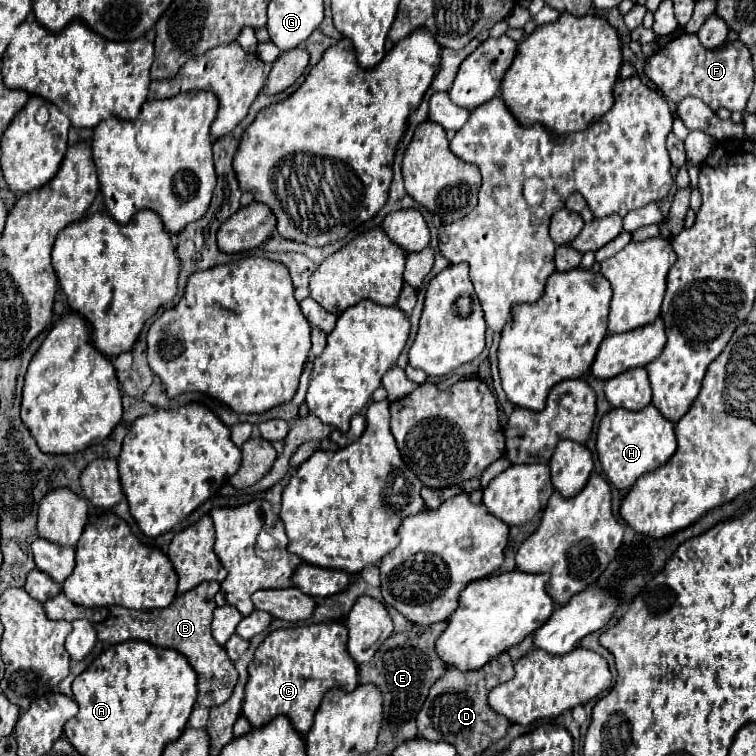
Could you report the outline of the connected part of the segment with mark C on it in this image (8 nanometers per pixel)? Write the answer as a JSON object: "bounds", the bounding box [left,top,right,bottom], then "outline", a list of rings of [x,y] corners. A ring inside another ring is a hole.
{"bounds":[242,623,358,733],"outline":[[[314,623],[314,625],[304,625],[304,627],[294,627],[294,629],[276,629],[272,631],[256,649],[254,661],[248,667],[248,683],[246,683],[246,695],[244,695],[244,705],[242,713],[248,717],[252,727],[262,727],[268,721],[272,721],[276,715],[288,715],[292,725],[296,727],[298,733],[308,733],[314,721],[314,713],[328,689],[334,685],[350,691],[356,689],[358,685],[358,667],[356,661],[348,655],[346,651],[346,637],[348,629],[344,623]]]}

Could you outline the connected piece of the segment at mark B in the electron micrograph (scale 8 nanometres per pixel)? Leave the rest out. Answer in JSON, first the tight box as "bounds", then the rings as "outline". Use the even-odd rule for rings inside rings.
{"bounds":[94,581,238,707],"outline":[[[204,581],[192,591],[178,595],[172,601],[172,605],[164,609],[152,609],[152,611],[130,611],[124,607],[112,605],[108,607],[108,619],[104,619],[102,623],[96,623],[94,629],[98,633],[98,639],[104,643],[116,645],[128,639],[140,639],[140,641],[148,641],[158,647],[170,647],[182,653],[198,675],[198,705],[200,707],[220,705],[228,701],[228,697],[232,695],[238,681],[238,671],[234,663],[228,659],[224,647],[218,645],[210,635],[212,611],[216,607],[214,593],[218,593],[218,589],[220,589],[218,581]]]}

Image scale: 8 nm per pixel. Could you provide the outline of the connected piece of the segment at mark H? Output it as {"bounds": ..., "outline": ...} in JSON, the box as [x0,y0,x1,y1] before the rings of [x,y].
{"bounds":[596,403,676,491],"outline":[[[652,403],[640,411],[626,411],[622,407],[610,409],[598,425],[596,451],[602,469],[612,481],[612,485],[620,491],[628,491],[628,487],[632,487],[640,475],[658,469],[674,455],[676,451],[674,423],[666,419]]]}

